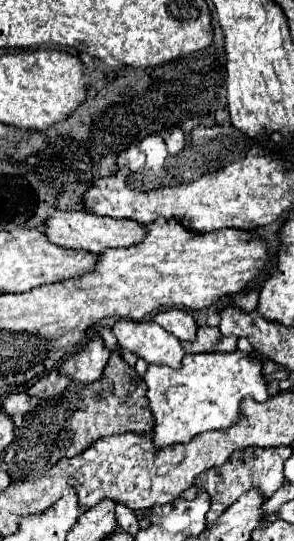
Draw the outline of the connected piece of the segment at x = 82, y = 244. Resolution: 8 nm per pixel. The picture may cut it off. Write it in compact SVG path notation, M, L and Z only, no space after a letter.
M89 210L81 212L53 212L47 218L45 234L63 248L75 248L75 250L89 250L89 252L105 252L107 248L121 248L121 246L133 246L139 244L147 236L147 228L139 224L137 220L121 220L121 218L109 218L109 216L97 216Z

